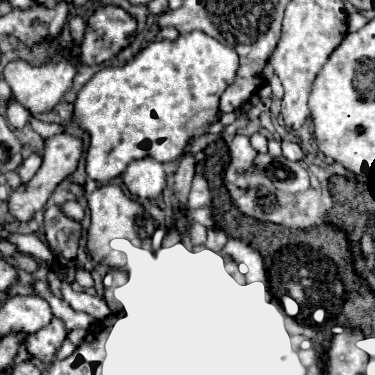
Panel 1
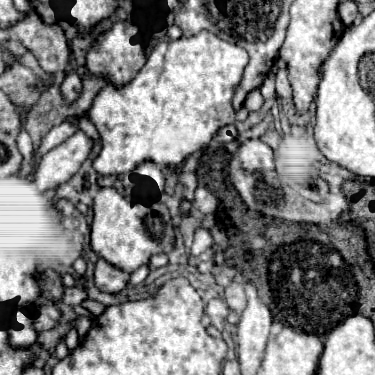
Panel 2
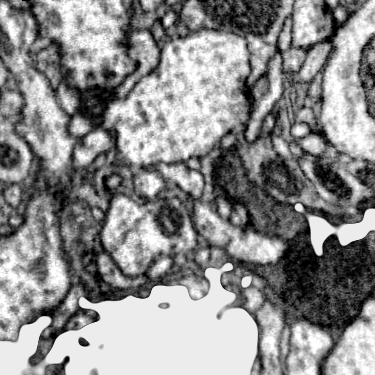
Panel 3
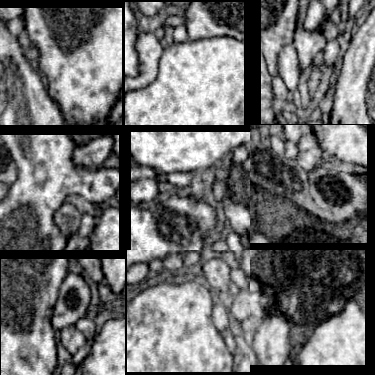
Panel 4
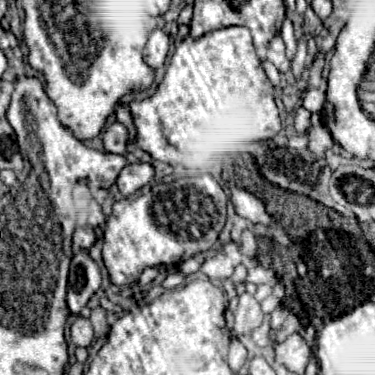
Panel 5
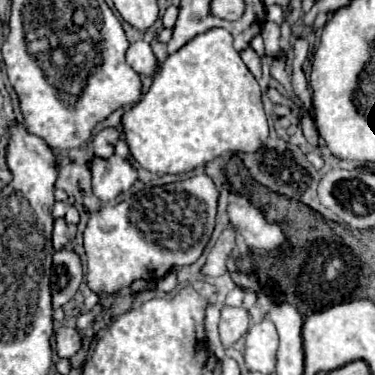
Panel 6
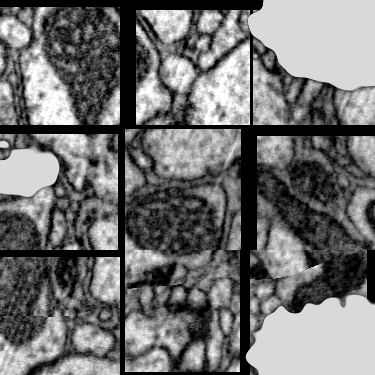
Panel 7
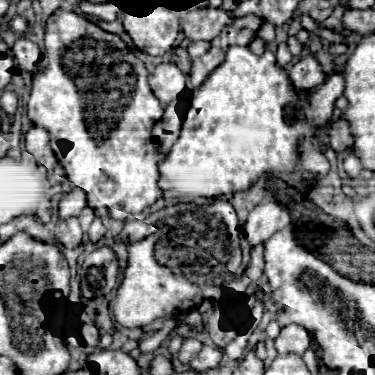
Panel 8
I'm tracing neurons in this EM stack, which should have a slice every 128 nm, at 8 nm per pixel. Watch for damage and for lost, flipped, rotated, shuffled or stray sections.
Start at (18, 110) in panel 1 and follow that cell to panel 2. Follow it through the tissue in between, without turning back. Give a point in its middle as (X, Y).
(25, 143)

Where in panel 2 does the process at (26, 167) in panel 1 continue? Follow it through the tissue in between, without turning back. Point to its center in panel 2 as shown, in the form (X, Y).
(63, 132)

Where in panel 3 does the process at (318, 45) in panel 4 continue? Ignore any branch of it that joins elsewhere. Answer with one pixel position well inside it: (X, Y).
(294, 57)

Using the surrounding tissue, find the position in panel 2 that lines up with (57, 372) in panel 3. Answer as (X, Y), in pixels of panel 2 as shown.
(41, 368)

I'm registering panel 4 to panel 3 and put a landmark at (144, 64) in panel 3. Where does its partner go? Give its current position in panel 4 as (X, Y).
(136, 66)

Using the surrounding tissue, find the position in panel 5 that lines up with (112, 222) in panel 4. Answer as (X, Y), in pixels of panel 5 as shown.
(121, 210)

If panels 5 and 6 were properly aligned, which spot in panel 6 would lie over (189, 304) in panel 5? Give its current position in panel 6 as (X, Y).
(170, 309)

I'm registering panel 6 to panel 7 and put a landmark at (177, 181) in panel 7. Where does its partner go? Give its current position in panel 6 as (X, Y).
(175, 176)

